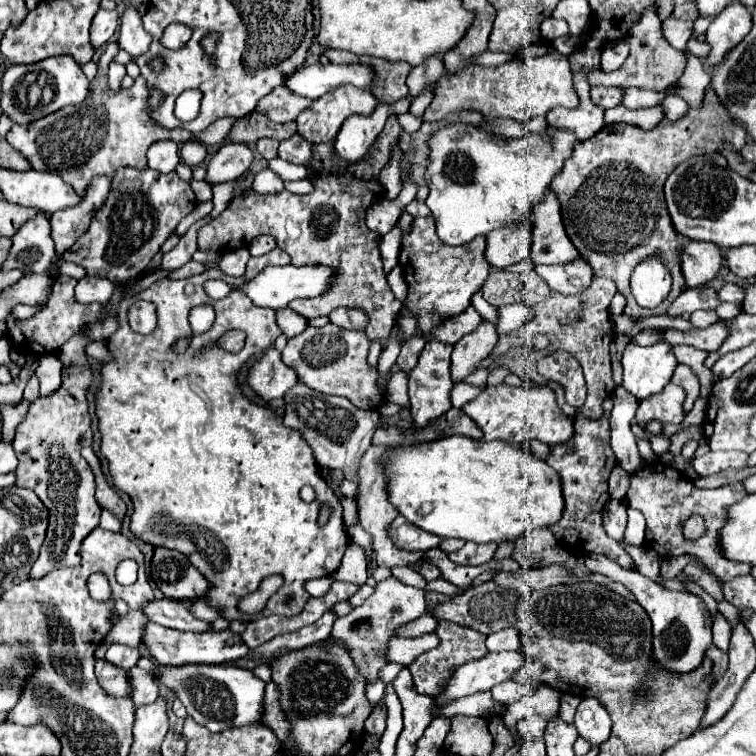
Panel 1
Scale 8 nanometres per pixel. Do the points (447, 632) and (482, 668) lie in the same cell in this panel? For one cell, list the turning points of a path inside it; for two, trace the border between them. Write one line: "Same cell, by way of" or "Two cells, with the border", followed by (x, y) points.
Two cells, with the border (434, 698), (440, 697), (445, 692), (452, 674), (461, 665), (465, 665), (469, 661), (485, 658), (487, 653), (490, 652)

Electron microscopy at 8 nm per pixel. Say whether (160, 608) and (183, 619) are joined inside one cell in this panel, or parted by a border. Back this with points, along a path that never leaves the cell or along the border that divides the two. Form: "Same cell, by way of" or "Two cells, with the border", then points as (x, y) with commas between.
Same cell, by way of (175, 607)

